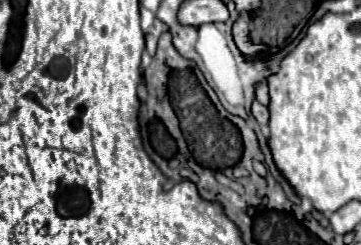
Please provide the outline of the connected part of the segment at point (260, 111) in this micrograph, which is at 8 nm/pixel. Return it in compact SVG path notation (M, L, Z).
M253 101L253 105L251 105L251 113L253 113L253 117L257 119L257 123L259 123L261 127L267 129L267 125L269 125L269 109L263 107L259 101Z

